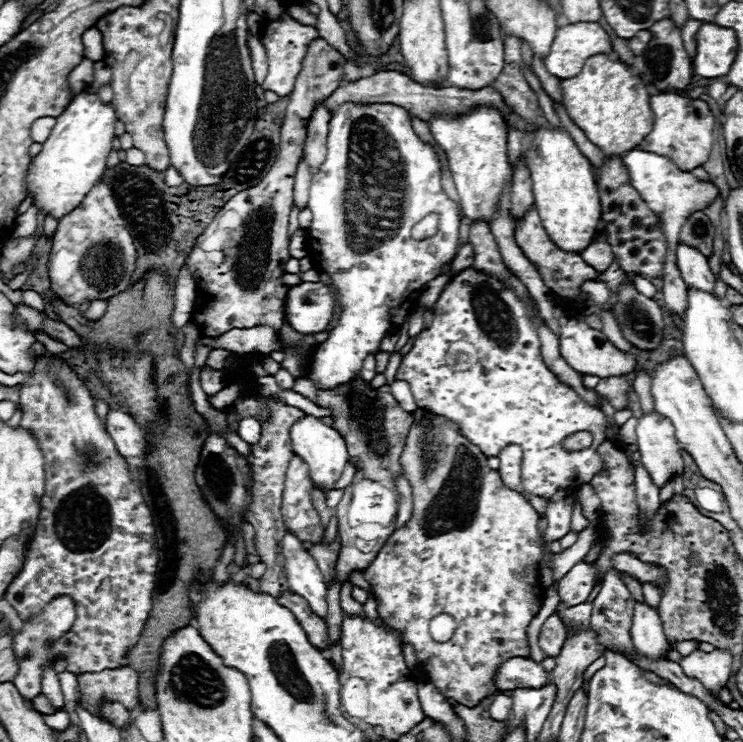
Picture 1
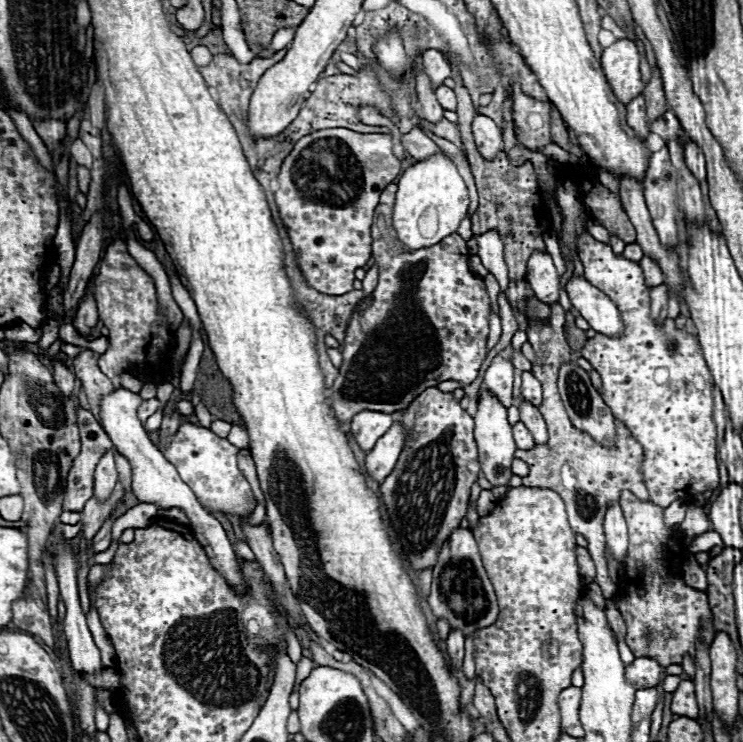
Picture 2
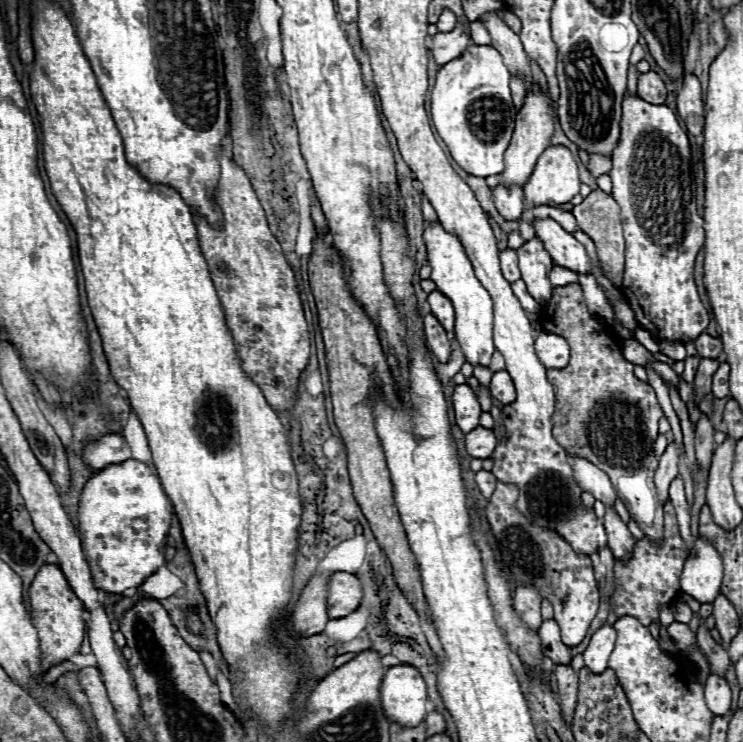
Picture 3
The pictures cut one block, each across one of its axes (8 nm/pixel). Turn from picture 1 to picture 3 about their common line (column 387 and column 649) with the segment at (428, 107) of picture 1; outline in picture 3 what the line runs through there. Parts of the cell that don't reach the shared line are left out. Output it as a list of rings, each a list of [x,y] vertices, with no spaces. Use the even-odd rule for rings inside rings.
[[[656,72],[640,74],[638,78],[638,96],[650,104],[664,104],[666,100],[666,88],[662,78]]]

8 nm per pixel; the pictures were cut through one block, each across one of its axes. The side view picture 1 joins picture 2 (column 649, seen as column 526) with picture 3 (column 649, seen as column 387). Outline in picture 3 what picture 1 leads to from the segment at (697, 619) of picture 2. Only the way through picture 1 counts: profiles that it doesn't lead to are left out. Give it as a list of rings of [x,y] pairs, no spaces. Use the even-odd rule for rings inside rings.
[[[670,502],[664,504],[664,542],[660,546],[642,538],[628,562],[616,562],[614,566],[614,612],[616,616],[634,616],[644,626],[658,620],[658,604],[672,602],[680,590],[680,574],[684,560],[688,558],[686,542],[680,538],[676,514]]]

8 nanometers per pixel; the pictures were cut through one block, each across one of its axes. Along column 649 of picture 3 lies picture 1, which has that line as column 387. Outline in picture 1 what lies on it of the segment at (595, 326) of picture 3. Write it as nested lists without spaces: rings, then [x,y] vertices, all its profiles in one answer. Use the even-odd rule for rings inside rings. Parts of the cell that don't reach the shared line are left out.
[[[356,376],[350,384],[342,384],[334,390],[318,388],[316,394],[318,406],[332,410],[332,426],[344,438],[350,462],[356,464],[354,480],[350,486],[344,488],[344,498],[336,506],[338,536],[342,546],[336,576],[340,580],[346,580],[350,570],[366,570],[386,538],[396,530],[394,518],[398,508],[398,494],[394,486],[394,476],[402,476],[400,454],[412,426],[412,414],[406,414],[400,408],[386,384],[380,388],[370,388],[370,382],[364,382],[360,376]]]

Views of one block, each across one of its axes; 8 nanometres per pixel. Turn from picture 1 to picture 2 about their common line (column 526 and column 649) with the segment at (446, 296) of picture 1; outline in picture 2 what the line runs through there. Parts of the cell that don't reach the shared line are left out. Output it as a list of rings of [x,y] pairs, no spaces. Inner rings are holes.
[[[590,234],[582,236],[580,244],[578,256],[584,264],[584,278],[614,300],[626,326],[620,338],[596,334],[586,342],[580,356],[602,376],[602,398],[614,418],[624,422],[644,448],[642,476],[650,500],[662,508],[676,500],[692,502],[696,494],[714,490],[720,482],[712,420],[712,376],[700,344],[690,332],[676,330],[670,318],[662,328],[654,324],[640,264],[616,256],[608,244],[594,240]]]

